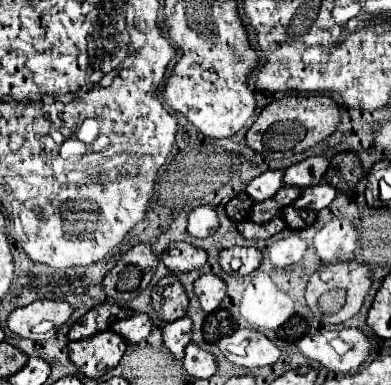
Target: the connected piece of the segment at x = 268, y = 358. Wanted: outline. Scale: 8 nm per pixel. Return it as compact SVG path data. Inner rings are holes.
M248 329L248 349L246 349L246 355L234 355L230 351L224 351L224 355L234 365L252 369L252 367L274 365L280 359L280 349L264 333Z

